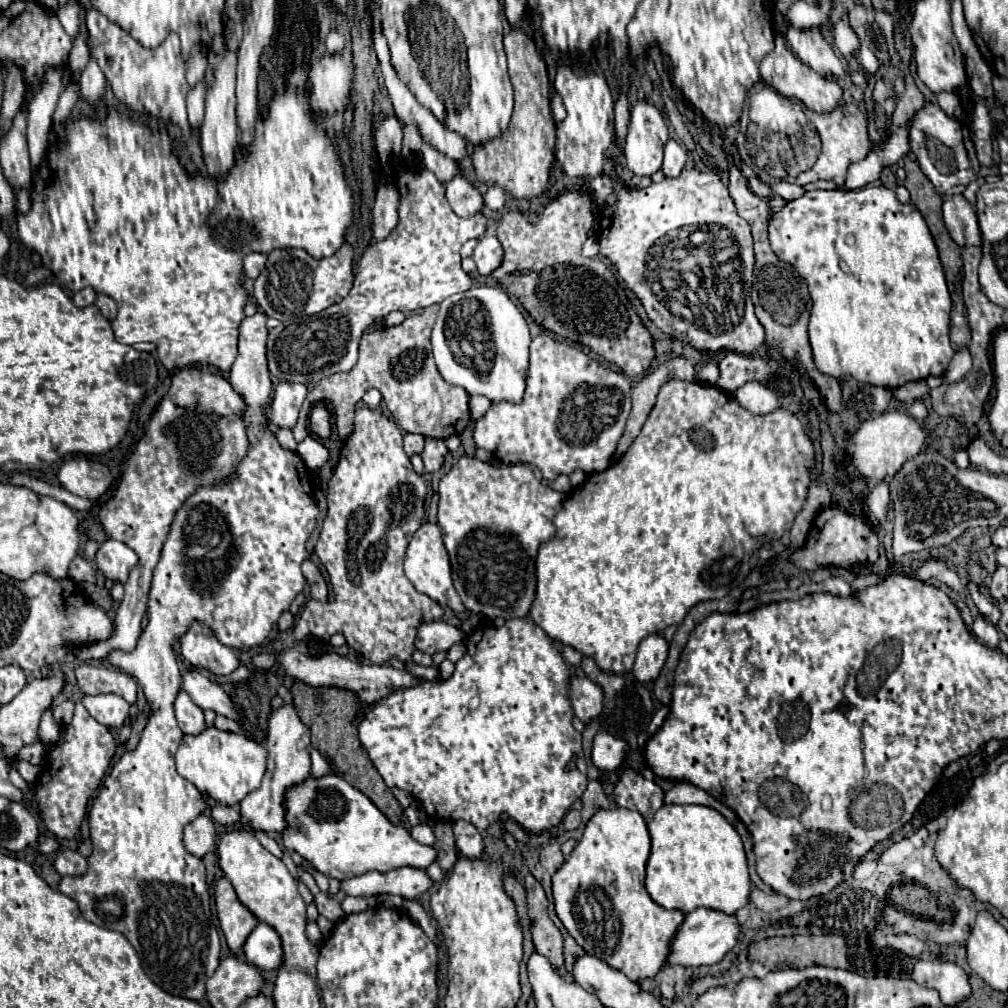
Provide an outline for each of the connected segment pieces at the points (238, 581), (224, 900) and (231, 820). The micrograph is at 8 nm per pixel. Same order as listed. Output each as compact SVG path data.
M256 312L240 322L238 356L230 370L230 384L248 404L244 418L248 424L246 430L250 436L250 452L236 468L234 480L212 488L200 488L178 508L160 562L154 570L148 602L148 626L138 638L134 652L112 652L108 656L114 666L138 680L148 700L150 714L138 748L122 754L90 802L88 828L94 852L88 858L88 872L84 876L64 876L58 886L62 894L78 902L78 908L88 922L122 932L128 938L138 952L144 972L154 984L172 996L196 1002L206 998L206 980L218 968L220 936L210 918L210 894L204 862L186 852L182 842L184 826L206 810L206 800L194 784L178 776L174 764L174 756L184 734L178 728L172 708L176 694L180 692L180 670L172 644L186 634L192 622L202 622L224 646L236 650L260 646L270 634L272 626L278 622L280 614L290 608L292 600L306 584L300 566L310 556L306 542L318 520L318 506L306 464L296 452L286 452L280 448L276 436L264 426L262 406L272 392L266 364L266 320L268 316L264 312Z
M226 878L218 880L214 900L226 944L234 954L238 954L250 932L256 928L258 918L236 898L236 892Z
M226 806L226 808L212 808L212 818L224 826L234 826L240 824L240 812L236 812L234 808Z

